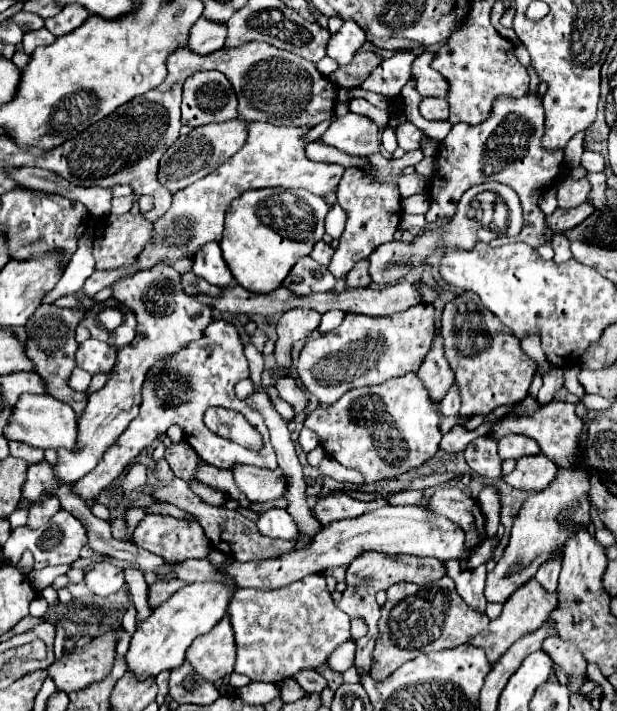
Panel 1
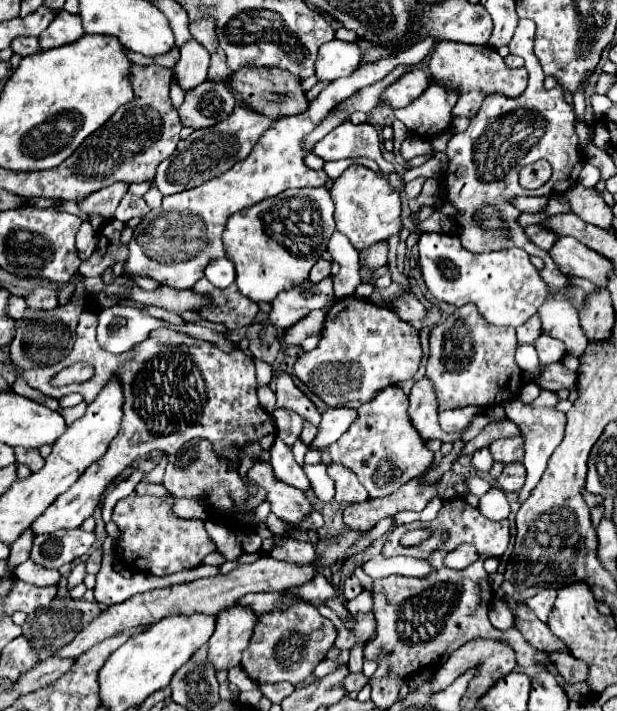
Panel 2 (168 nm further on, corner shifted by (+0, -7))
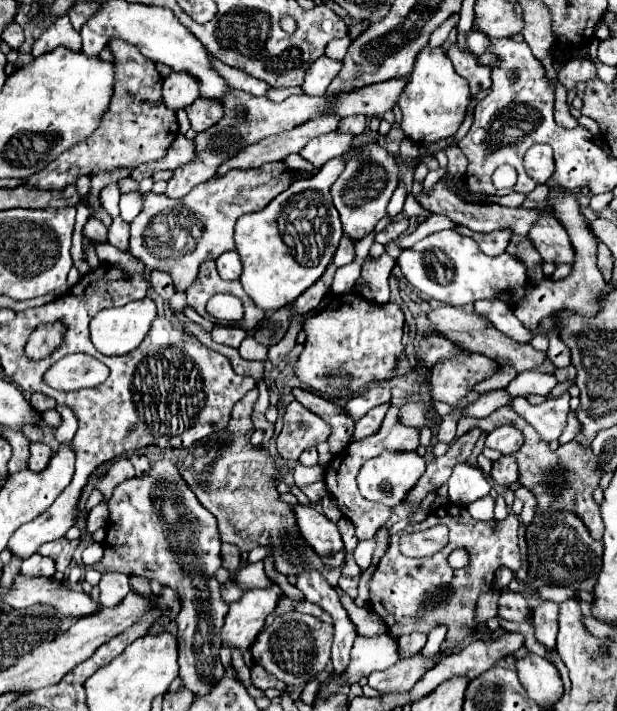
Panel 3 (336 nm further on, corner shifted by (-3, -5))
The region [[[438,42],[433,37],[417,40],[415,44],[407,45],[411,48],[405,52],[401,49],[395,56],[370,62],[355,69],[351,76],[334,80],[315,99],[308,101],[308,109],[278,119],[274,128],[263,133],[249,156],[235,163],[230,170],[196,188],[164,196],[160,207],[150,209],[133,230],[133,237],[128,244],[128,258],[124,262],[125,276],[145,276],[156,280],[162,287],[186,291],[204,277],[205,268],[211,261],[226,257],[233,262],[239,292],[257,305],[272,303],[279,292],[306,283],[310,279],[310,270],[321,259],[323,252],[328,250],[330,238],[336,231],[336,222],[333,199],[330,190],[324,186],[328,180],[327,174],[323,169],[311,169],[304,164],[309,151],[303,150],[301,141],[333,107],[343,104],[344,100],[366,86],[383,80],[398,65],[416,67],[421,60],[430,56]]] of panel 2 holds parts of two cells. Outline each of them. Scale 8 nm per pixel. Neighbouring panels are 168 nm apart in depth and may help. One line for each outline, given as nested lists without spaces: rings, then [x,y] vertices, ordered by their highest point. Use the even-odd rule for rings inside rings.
[[[433,37],[417,40],[415,44],[407,45],[411,48],[405,52],[401,49],[395,56],[370,62],[355,69],[351,76],[334,80],[315,99],[308,101],[308,109],[278,119],[274,128],[263,133],[249,156],[235,163],[230,170],[196,188],[164,196],[160,207],[150,209],[133,230],[128,244],[128,258],[124,262],[125,276],[149,277],[160,286],[174,291],[192,289],[204,277],[205,268],[211,261],[226,257],[222,236],[231,215],[288,189],[325,185],[328,177],[323,169],[311,169],[304,164],[309,151],[303,150],[301,141],[320,124],[329,110],[343,104],[355,92],[383,80],[398,65],[416,67],[421,60],[430,56],[438,42]]]
[[[324,185],[288,189],[231,215],[222,241],[226,258],[233,262],[239,292],[258,305],[272,303],[279,292],[306,283],[335,231],[334,203]]]

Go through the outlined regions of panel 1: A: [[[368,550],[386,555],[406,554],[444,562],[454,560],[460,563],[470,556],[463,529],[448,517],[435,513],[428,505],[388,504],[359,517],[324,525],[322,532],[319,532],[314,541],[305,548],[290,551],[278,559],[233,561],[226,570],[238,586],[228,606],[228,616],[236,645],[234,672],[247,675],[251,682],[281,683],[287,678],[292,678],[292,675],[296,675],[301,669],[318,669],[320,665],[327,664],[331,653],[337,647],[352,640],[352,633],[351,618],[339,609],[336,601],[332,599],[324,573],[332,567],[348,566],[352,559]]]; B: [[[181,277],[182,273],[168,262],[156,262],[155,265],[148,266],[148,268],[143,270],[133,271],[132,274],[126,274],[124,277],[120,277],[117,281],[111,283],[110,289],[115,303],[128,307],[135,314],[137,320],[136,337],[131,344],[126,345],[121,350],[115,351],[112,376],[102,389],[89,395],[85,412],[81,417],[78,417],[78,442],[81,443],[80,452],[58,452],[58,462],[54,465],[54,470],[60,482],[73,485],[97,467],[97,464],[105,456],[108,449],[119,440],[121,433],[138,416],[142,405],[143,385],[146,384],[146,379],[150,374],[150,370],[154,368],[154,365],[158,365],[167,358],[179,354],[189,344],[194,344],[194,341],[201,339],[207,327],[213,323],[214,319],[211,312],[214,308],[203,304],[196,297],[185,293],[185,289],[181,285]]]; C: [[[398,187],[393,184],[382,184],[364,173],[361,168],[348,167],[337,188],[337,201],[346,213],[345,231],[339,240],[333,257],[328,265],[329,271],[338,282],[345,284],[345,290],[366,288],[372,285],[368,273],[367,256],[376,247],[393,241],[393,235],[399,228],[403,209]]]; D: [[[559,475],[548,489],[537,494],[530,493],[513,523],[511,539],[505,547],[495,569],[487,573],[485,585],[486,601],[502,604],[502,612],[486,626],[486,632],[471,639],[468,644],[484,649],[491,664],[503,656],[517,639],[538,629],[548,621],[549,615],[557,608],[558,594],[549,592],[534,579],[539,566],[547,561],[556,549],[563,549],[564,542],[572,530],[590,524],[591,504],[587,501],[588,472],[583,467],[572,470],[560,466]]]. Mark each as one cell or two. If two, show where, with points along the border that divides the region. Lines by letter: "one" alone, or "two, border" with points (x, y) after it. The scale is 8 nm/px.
A: two, border (324, 572), (308, 574), (283, 587), (272, 590), (250, 587), (238, 588)
B: one
C: two, border (366, 258), (362, 258), (344, 276), (342, 282)
D: two, border (533, 578), (531, 577), (523, 583), (501, 603)

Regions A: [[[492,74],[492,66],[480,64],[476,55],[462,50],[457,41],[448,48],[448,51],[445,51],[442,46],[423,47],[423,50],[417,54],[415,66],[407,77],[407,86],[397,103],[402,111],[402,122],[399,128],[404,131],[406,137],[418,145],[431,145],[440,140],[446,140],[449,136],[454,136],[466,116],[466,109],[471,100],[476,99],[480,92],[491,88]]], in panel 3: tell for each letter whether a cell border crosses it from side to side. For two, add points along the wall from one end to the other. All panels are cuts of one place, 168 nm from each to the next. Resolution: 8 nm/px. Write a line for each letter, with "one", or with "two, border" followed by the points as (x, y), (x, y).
A: two, border (446, 51), (445, 53), (453, 69), (467, 81), (472, 98)

